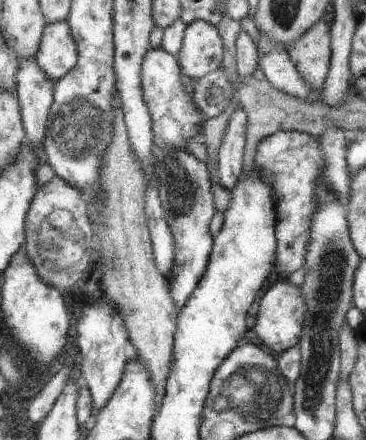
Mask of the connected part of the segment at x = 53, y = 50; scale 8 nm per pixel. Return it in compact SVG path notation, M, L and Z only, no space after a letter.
M68 20L48 24L41 50L37 56L39 66L55 83L61 82L81 60L78 41Z

